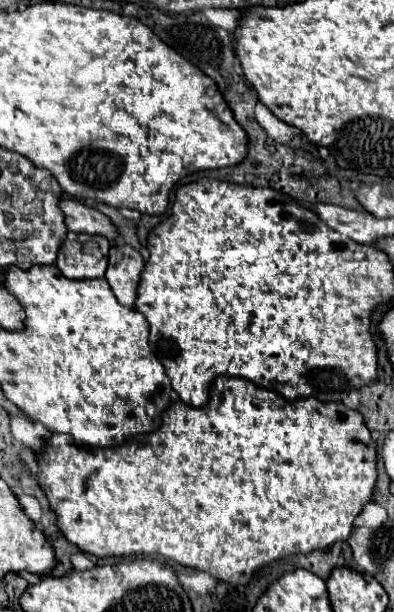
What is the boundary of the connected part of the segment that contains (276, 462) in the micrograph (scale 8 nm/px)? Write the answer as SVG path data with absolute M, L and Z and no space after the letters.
M220 375L210 387L210 399L206 407L190 407L182 401L170 403L162 415L162 425L156 431L138 435L114 447L80 447L64 433L52 433L42 451L36 451L38 465L38 483L44 487L44 493L50 501L50 507L56 515L58 529L64 537L76 545L80 551L96 557L124 557L124 555L162 555L166 559L178 561L190 569L204 571L218 581L232 585L246 585L254 571L280 559L296 553L310 553L316 549L330 547L336 541L348 539L352 531L354 517L362 511L364 503L372 501L372 489L376 485L376 443L370 437L368 427L358 411L348 409L342 403L322 403L318 399L306 397L296 401L286 401L274 391L266 391L250 383L248 379Z

